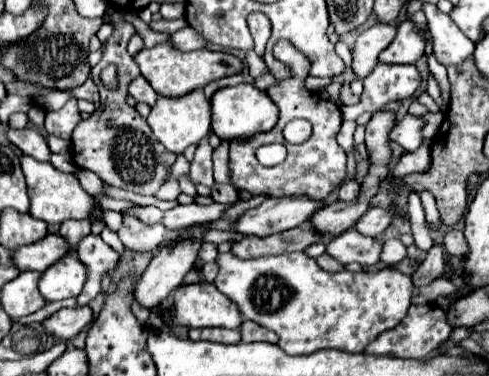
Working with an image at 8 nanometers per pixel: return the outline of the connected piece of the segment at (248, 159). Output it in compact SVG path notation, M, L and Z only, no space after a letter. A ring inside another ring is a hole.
M279 39L273 47L273 55L291 65L291 69L295 71L293 79L287 81L279 81L279 85L271 87L267 93L273 99L273 103L279 107L279 121L277 125L263 135L255 135L255 139L249 139L247 143L231 143L231 151L229 151L229 165L231 165L231 175L233 175L233 185L237 189L245 189L251 195L267 195L267 197L309 197L309 199L317 199L317 201L325 201L327 197L333 195L333 191L345 181L347 177L347 155L345 151L337 145L335 135L341 127L341 111L333 101L323 99L319 93L307 91L303 87L305 77L309 75L311 69L311 61L307 59L305 53L301 53L293 43ZM287 115L299 115L307 121L311 121L313 125L313 135L301 143L301 145L293 145L287 143L283 137L283 127L295 119L295 117L287 117ZM267 143L281 143L287 147L287 159L277 165L277 167L263 167L257 159L255 159L255 151L261 145Z

